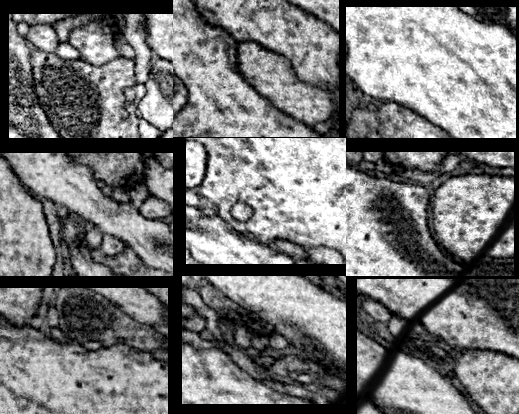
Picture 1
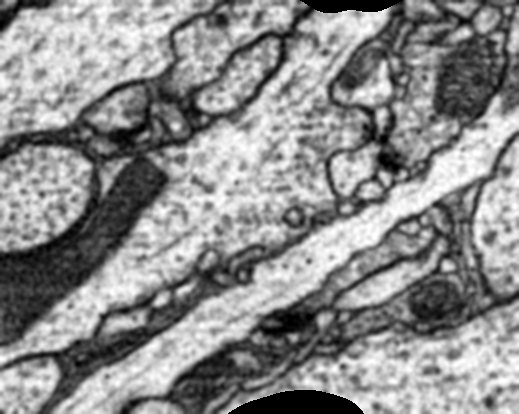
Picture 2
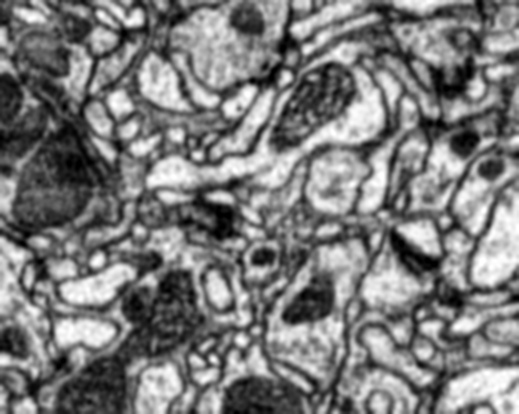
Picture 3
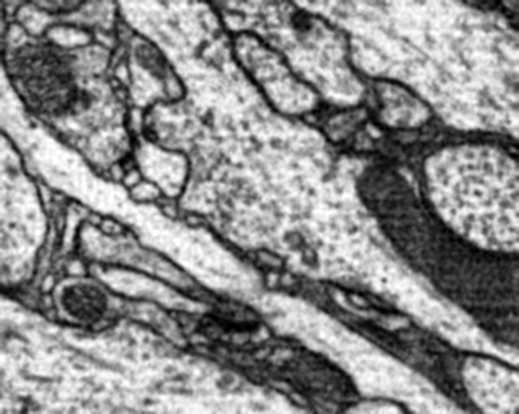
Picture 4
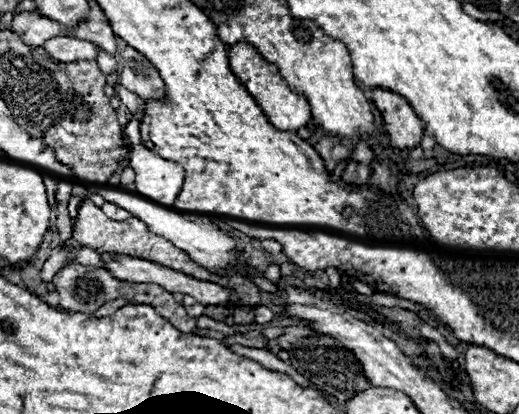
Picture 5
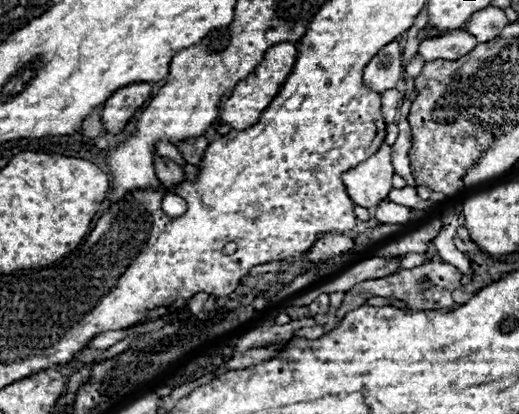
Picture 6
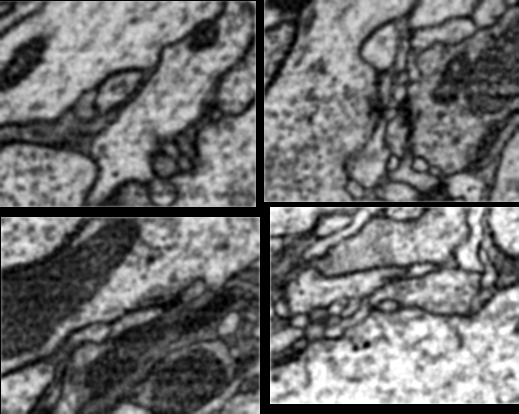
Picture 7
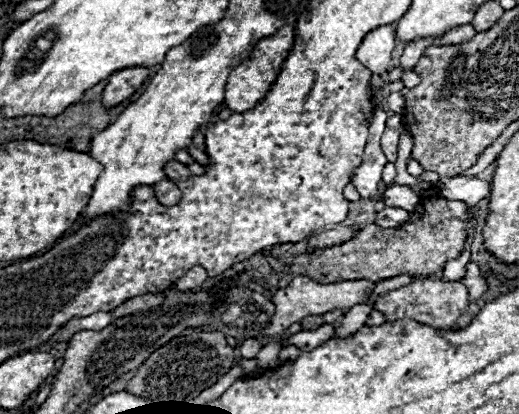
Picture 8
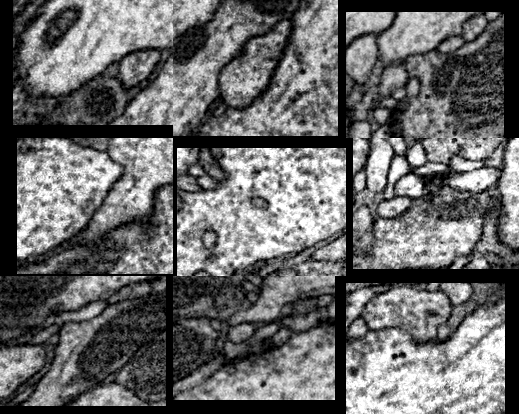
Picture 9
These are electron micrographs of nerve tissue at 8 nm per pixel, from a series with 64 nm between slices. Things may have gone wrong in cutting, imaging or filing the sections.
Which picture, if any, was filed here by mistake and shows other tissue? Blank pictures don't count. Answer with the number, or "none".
3

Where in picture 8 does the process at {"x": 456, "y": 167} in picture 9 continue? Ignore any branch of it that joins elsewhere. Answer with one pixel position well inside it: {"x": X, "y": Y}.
{"x": 496, "y": 149}

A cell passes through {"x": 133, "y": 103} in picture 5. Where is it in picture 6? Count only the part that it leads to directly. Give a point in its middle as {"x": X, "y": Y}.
{"x": 391, "y": 101}

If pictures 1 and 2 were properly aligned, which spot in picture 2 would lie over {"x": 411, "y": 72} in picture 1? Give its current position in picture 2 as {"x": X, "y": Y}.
{"x": 114, "y": 56}

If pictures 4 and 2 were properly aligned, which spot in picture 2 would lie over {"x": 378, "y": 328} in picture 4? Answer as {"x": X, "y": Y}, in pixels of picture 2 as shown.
{"x": 140, "y": 328}

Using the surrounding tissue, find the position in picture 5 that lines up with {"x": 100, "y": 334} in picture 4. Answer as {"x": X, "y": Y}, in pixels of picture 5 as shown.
{"x": 103, "y": 323}

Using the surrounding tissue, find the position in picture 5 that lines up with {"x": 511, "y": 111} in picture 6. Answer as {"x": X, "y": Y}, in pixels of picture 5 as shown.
{"x": 12, "y": 111}

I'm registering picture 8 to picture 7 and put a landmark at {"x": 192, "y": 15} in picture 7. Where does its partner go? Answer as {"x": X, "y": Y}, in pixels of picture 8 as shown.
{"x": 196, "y": 15}

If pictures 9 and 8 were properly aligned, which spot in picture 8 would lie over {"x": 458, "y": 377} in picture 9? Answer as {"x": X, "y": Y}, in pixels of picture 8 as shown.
{"x": 473, "y": 370}

